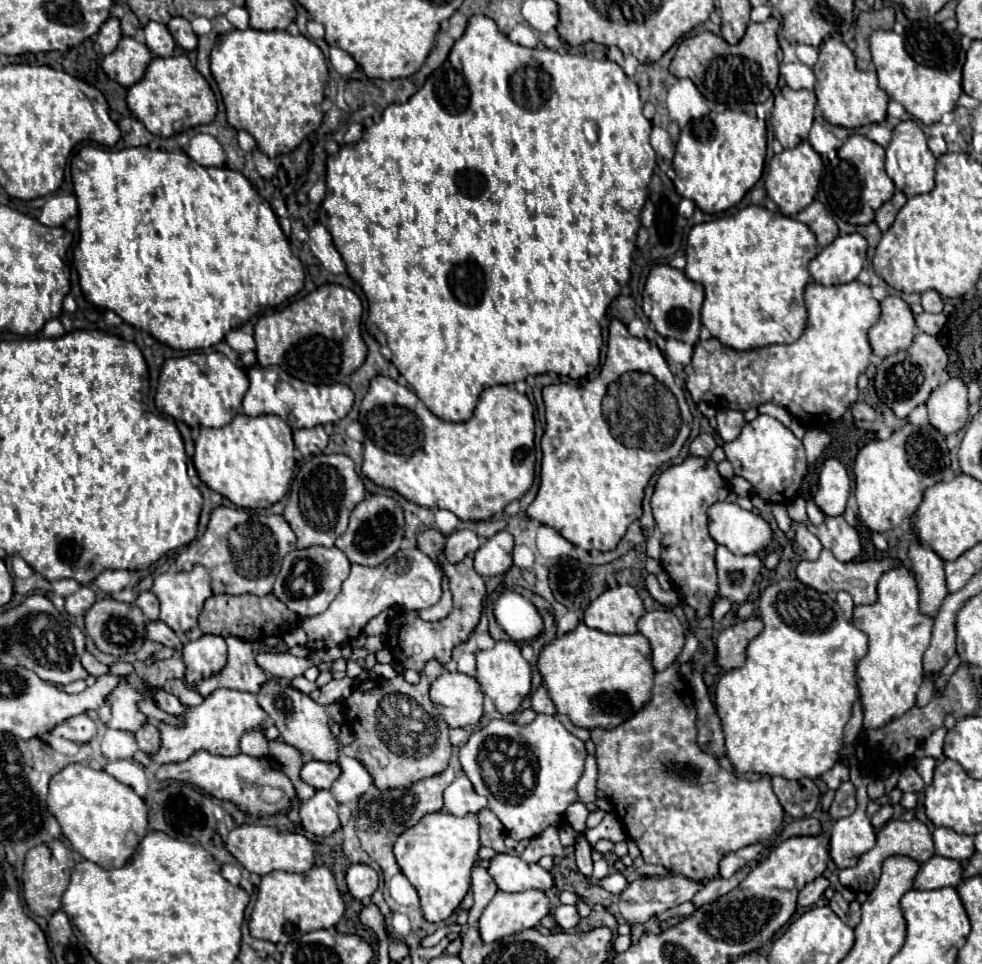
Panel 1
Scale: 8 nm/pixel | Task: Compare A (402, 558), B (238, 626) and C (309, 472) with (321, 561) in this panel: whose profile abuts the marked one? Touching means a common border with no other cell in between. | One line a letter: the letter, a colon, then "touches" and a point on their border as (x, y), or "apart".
A: touches (332, 600)
B: touches (284, 603)
C: touches (315, 545)

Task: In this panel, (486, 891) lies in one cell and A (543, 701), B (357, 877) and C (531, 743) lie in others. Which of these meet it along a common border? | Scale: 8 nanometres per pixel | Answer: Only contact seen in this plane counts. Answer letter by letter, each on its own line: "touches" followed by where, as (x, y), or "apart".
A: apart
B: apart
C: apart

